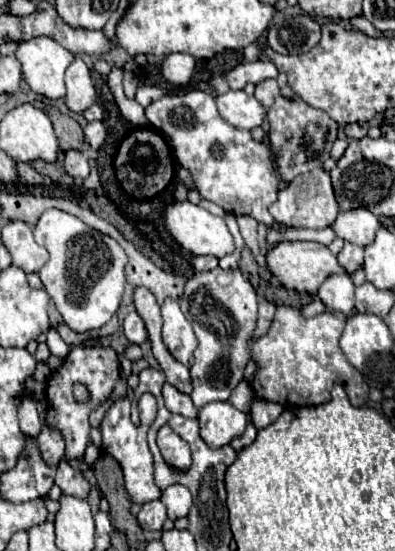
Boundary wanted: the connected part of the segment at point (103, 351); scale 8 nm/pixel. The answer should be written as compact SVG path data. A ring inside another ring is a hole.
M75 346L71 348L71 352L67 354L67 358L63 360L63 366L53 372L47 380L47 388L45 388L45 402L49 404L45 410L45 424L51 428L57 428L65 442L65 458L67 460L83 460L85 456L85 448L91 444L89 438L89 414L93 410L97 410L113 392L117 380L119 380L119 358L117 352L113 348L81 348ZM83 384L89 392L87 402L77 402L73 396L73 386Z

